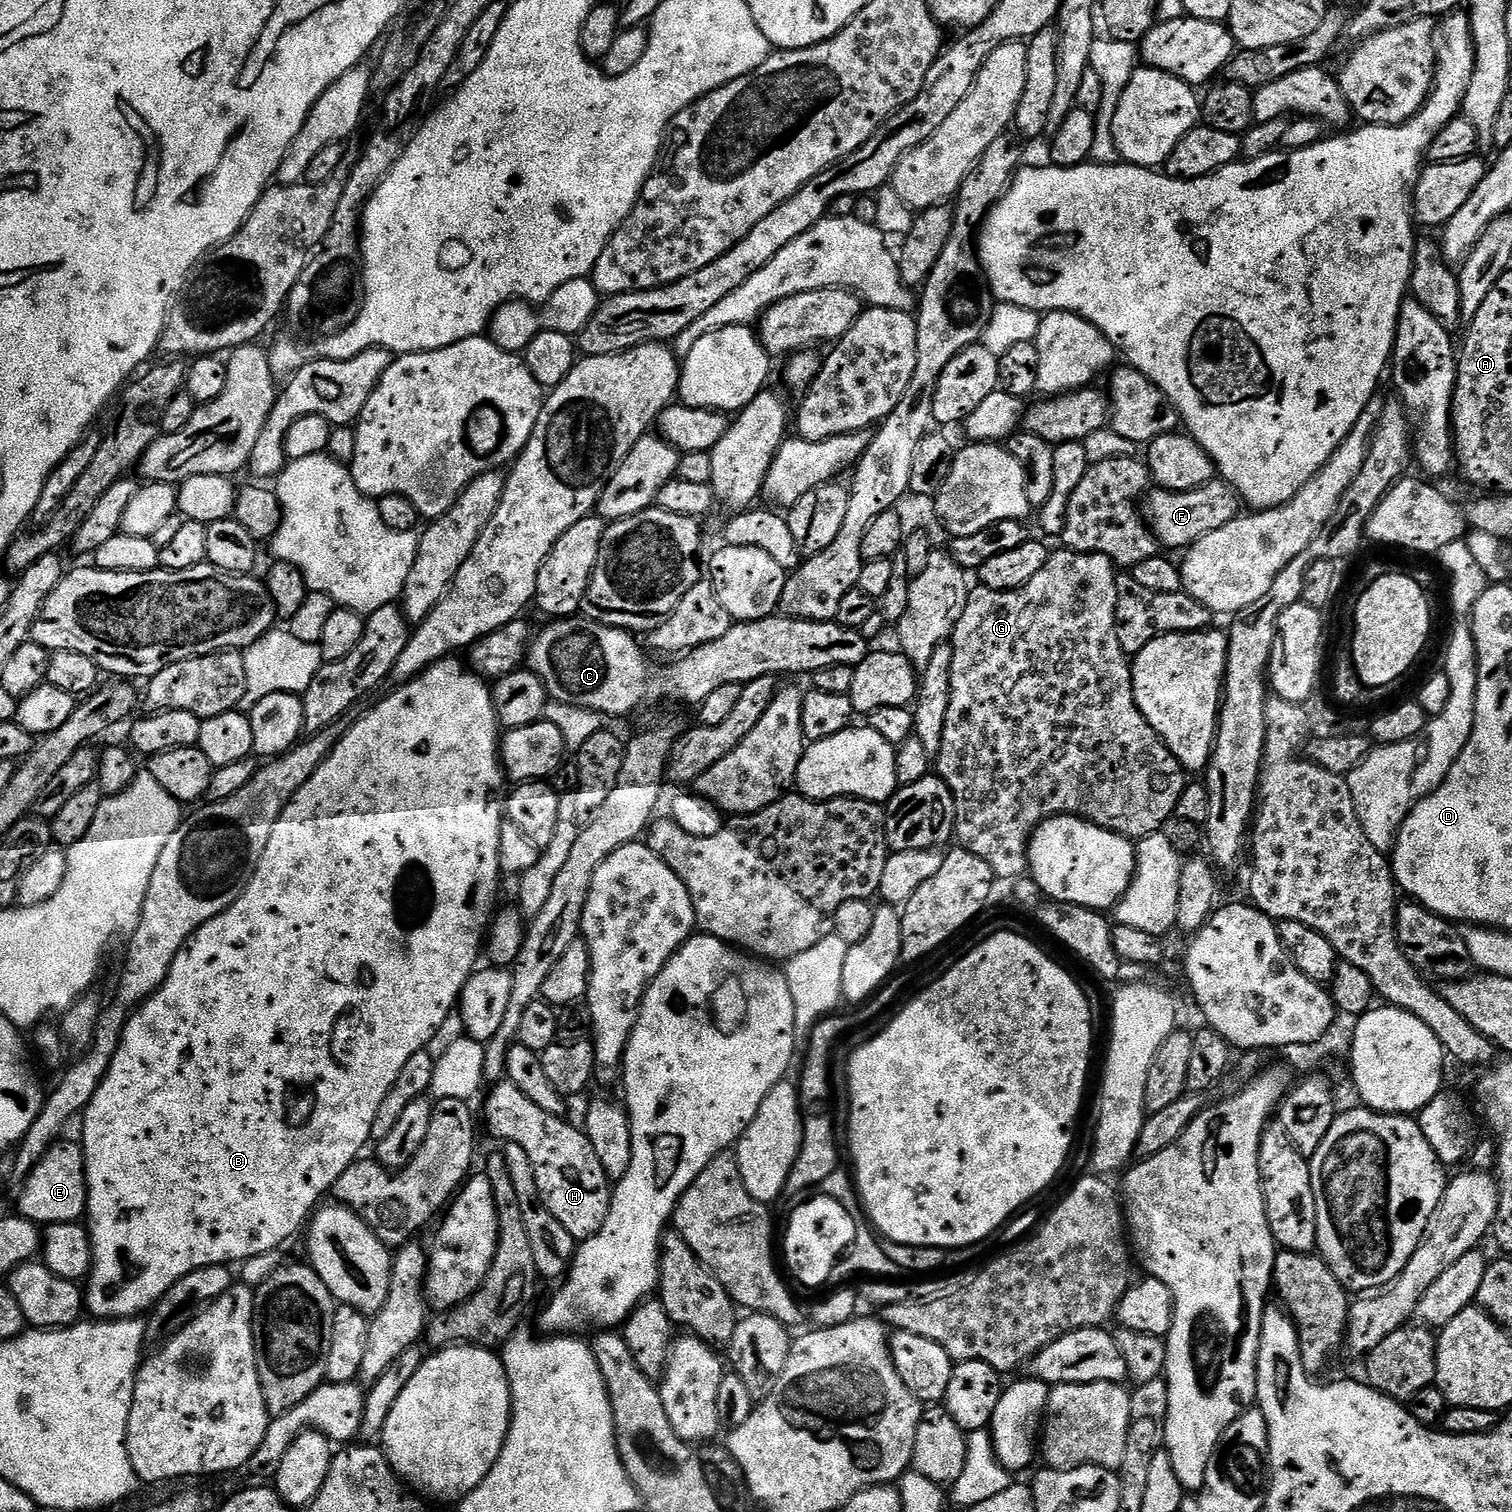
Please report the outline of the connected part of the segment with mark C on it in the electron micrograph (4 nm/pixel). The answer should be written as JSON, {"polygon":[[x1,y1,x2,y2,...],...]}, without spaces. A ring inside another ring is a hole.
{"polygon":[[773,614,762,618,761,620,746,620,743,622,733,623,730,630,726,630,726,634,722,634,722,638,718,638,714,642,708,642,702,646,694,649,693,652,685,652,676,660,673,664,656,664,652,665,648,661,649,653,636,645,637,637,633,633,624,631,623,628,611,628,605,624,600,624,597,620,589,620,587,618,556,618,544,629,535,633,534,639,530,647,528,647,528,659,526,661,527,667,534,674,538,674,538,678,542,678,542,682,546,686,549,697,553,701,561,704,568,704,570,707,584,708,586,711,597,712,601,717,608,718,608,716,628,716,631,712,639,710,643,704,656,704,660,699,665,696,668,700,681,700,684,704,692,704,692,706,698,706,706,698,710,698,710,694,713,690,718,690,718,686,726,686,727,684,739,684,741,686,749,684,754,678,762,678,763,676,774,676,777,678,783,678,783,676,796,676,799,672,805,672,805,674,811,674,822,670,826,666,850,666,855,668,856,665,863,662,865,656,870,651,869,641,864,640,860,631,854,628,844,628,842,625,829,622,827,620,794,620,790,616,783,614]]}

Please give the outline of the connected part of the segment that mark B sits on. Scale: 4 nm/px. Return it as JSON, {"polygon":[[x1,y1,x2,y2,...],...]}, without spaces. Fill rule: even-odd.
{"polygon":[[445,658,445,659,442,659,442,660,440,660,440,661,438,661,438,662,437,662,437,664,432,664,432,665,430,665,430,667,429,667,429,668,428,668,428,669,426,669,426,670,425,670,425,671,424,671,424,672,421,672,421,673,420,673,420,675,419,675,419,676,415,676,415,678,413,678,413,680,409,680,409,681,408,681,408,683,407,683,407,684,401,684,401,685,399,685,399,686,396,686,396,687,393,687,393,689,394,689,394,690,393,690,393,692,392,692,392,693,390,693,390,694,389,694,389,696,388,696,388,697,386,697,386,698,385,698,385,700,380,700,380,701,378,701,378,702,377,702,377,704,376,704,376,705,374,705,374,706,373,706,373,708,372,708,372,709,370,709,370,710,369,710,369,712,368,712,368,713,366,713,366,714,365,714,365,716,364,716,364,717,362,717,362,718,361,718,361,720,360,720,360,721,358,721,358,722,357,722,357,724,356,724,356,725,354,725,354,726,353,726,353,728,351,728,351,727,349,727,349,728,348,728,348,729,347,729,347,731,345,731,345,733,344,733,344,735,343,735,343,736,341,736,341,737,340,737,340,739,339,739,339,740,337,740,337,741,336,741,336,745,335,745,335,746,334,746,334,747,333,747,333,748,332,748,332,753,330,753,330,754,329,754,329,755,328,755,328,756,327,756,327,757,326,757,326,758,325,758,325,760,323,760,323,762,322,762,322,763,320,763,320,765,319,765,319,766,318,766,318,770,314,770,314,774,313,774,313,775,312,775,312,777,310,777,310,779,308,779,308,781,306,781,306,783,305,783,305,784,304,784,304,785,302,785,302,787,300,787,300,789,299,789,299,790,298,790,298,791,297,791,297,792,296,792,296,793,295,793,295,794,294,794,294,798,293,798,293,799,292,799,292,801,291,801,291,802,289,802,289,803,288,803,288,805,287,805,287,806,285,806,285,808,284,808,284,813,282,813,282,814,281,814,281,816,280,816,280,817,279,817,279,818,278,818,278,822,277,822,277,823,276,823,276,825,275,825,275,826,274,826,274,834,270,834,270,842,266,842,266,850,262,850,262,858,261,858,261,859,260,859,260,861,259,861,259,862,258,862,258,866,257,866,257,867,256,867,256,869,255,869,255,870,254,870,254,874,253,874,253,875,252,875,252,876,251,876,251,877,250,877,250,878,249,878,249,879,248,879,248,884,247,884,247,886,245,886,245,888,244,888,244,892,243,892,243,893,242,893,242,894,241,894,241,895,240,895,240,896,239,896,239,897,238,897,238,898,237,898,237,900,235,900,235,901,234,901,234,902,233,902,233,904,231,904,231,906,229,906,229,907,228,907,228,909,227,909,227,910,225,910,225,912,223,912,223,913,222,913,222,914,218,914,218,915,217,915,217,916,215,916,215,917,214,917,214,918,210,918,210,922,206,922,206,923,205,923,205,924,204,924,204,925,203,925,203,926,201,926,201,928,200,928,200,929,198,929,198,930,197,930,197,932,196,932,196,933,195,933,195,934,194,934,194,935,192,935,192,937,191,937,191,938,189,938,189,940,187,940,187,941,186,941,186,942,185,942,185,943,184,943,184,949,182,949,182,951,181,951,181,952,179,952,179,953,178,953,178,954,177,954,177,956,176,956,176,957,175,957,175,958,174,958,174,962,173,962,173,963,172,963,172,965,171,965,171,966,170,966,170,974,166,974,166,982,162,982,162,986,161,986,161,987,160,987,160,989,159,989,159,990,158,990,158,991,157,991,157,992,156,992,156,993,155,993,155,994,153,994,153,996,149,996,149,997,148,997,148,999,147,999,147,1000,145,1000,145,1001,144,1001,144,1003,143,1003,143,1004,141,1004,141,1005,140,1005,140,1007,139,1007,139,1008,137,1008,137,1009,135,1009,135,1011,133,1011,133,1012,132,1012,132,1013,131,1013,131,1015,129,1015,129,1016,128,1016,128,1025,127,1025,127,1026,125,1026,125,1027,124,1027,124,1033,123,1033,123,1034,122,1034,122,1038,121,1038,121,1039,120,1039,120,1045,119,1045,119,1046,118,1046,118,1050,117,1050,117,1051,116,1051,116,1053,115,1053,115,1054,114,1054,114,1058,113,1058,113,1059,112,1059,112,1061,111,1061,111,1062,110,1062,110,1070,109,1070,109,1071,108,1071,108,1073,106,1073,106,1075,104,1075,104,1081,103,1081,103,1082,102,1082,102,1086,98,1086,98,1090,97,1090,97,1091,96,1091,96,1093,95,1093,95,1094,94,1094,94,1098,93,1098,93,1099,92,1099,92,1101,90,1101,90,1102,89,1102,89,1104,88,1104,88,1107,87,1107,87,1108,85,1108,85,1109,84,1109,84,1111,83,1111,83,1113,82,1113,82,1119,83,1119,83,1122,84,1122,84,1139,83,1139,83,1141,82,1141,82,1147,83,1147,83,1150,84,1150,84,1161,85,1161,85,1162,86,1162,86,1182,87,1182,87,1183,88,1183,88,1211,87,1211,87,1213,86,1213,86,1227,87,1227,87,1229,88,1229,88,1236,89,1236,89,1237,90,1237,90,1238,91,1238,91,1239,92,1239,92,1262,91,1262,91,1265,90,1265,90,1267,89,1267,89,1270,88,1270,88,1274,87,1274,87,1277,86,1277,86,1291,85,1291,85,1292,84,1292,84,1293,83,1293,83,1297,84,1297,84,1302,85,1302,85,1305,86,1305,86,1308,87,1308,87,1311,89,1311,89,1310,90,1310,90,1311,92,1311,92,1312,93,1312,93,1314,94,1314,94,1315,96,1315,96,1316,93,1316,93,1317,96,1317,96,1318,103,1318,103,1319,105,1319,105,1320,126,1320,126,1319,129,1319,129,1318,136,1318,136,1317,139,1317,139,1316,140,1316,140,1315,141,1315,141,1314,144,1314,144,1313,147,1313,147,1312,148,1312,148,1311,149,1311,149,1310,151,1310,151,1309,153,1309,153,1308,155,1308,155,1306,156,1306,156,1304,157,1304,157,1302,158,1302,158,1301,160,1301,160,1299,161,1299,161,1298,163,1298,163,1297,164,1297,164,1295,165,1295,165,1294,166,1294,166,1290,170,1290,170,1286,174,1286,174,1282,178,1282,178,1278,186,1278,186,1274,190,1274,190,1273,191,1273,191,1272,193,1272,193,1271,194,1271,194,1270,198,1270,198,1269,199,1269,199,1268,201,1268,201,1267,202,1267,202,1266,210,1266,210,1265,211,1265,211,1264,227,1264,227,1265,231,1265,231,1264,232,1264,232,1263,233,1263,233,1261,232,1261,232,1260,236,1260,236,1261,235,1261,235,1262,243,1262,243,1261,246,1261,246,1260,249,1260,249,1258,251,1258,251,1256,257,1256,257,1255,258,1255,258,1254,266,1254,266,1253,267,1253,267,1252,269,1252,269,1251,270,1251,270,1250,274,1250,274,1249,275,1249,275,1248,280,1248,280,1247,281,1247,281,1246,284,1246,284,1243,286,1243,286,1242,287,1242,287,1240,288,1240,288,1239,290,1239,290,1238,291,1238,291,1236,292,1236,292,1235,294,1235,294,1234,295,1234,295,1232,296,1232,296,1231,298,1231,298,1230,299,1230,299,1228,300,1228,300,1227,301,1227,301,1228,300,1228,300,1231,301,1231,301,1229,303,1229,303,1228,304,1228,304,1227,305,1227,305,1224,306,1224,306,1221,307,1221,307,1220,308,1220,308,1219,309,1219,309,1217,311,1217,311,1216,312,1216,312,1215,313,1215,313,1213,315,1213,315,1212,316,1212,316,1211,317,1211,317,1208,318,1208,318,1205,319,1205,319,1204,320,1204,320,1203,321,1203,321,1201,323,1201,323,1200,324,1200,324,1199,325,1199,325,1197,324,1197,324,1198,323,1198,323,1196,324,1196,324,1195,325,1195,325,1196,326,1196,326,1197,327,1197,327,1196,328,1196,328,1195,329,1195,329,1193,331,1193,331,1191,332,1191,332,1188,333,1188,333,1187,334,1187,334,1185,335,1185,335,1184,336,1184,336,1183,337,1183,337,1182,338,1182,338,1178,342,1178,342,1174,343,1174,343,1173,344,1173,344,1172,345,1172,345,1171,346,1171,346,1169,347,1169,347,1168,349,1168,349,1166,350,1166,350,1165,351,1165,351,1164,354,1164,354,1163,356,1163,356,1161,357,1161,357,1159,358,1159,358,1157,359,1157,359,1156,360,1156,360,1155,361,1155,361,1153,363,1153,363,1152,360,1152,360,1151,362,1151,362,1150,363,1150,363,1148,364,1148,364,1147,366,1147,366,1146,367,1146,367,1144,370,1144,370,1141,371,1141,371,1140,372,1140,372,1127,373,1127,373,1126,374,1126,374,1118,375,1118,375,1117,376,1117,376,1115,377,1115,377,1114,378,1114,378,1106,382,1106,382,1098,386,1098,386,1094,387,1094,387,1093,388,1093,388,1091,389,1091,389,1090,390,1090,390,1086,394,1086,394,1078,398,1078,398,1070,402,1070,402,1066,406,1066,406,1061,408,1061,408,1060,409,1060,409,1058,410,1058,410,1054,418,1054,418,1053,419,1053,419,1052,423,1052,423,1051,425,1051,425,1049,427,1049,427,1048,428,1048,428,1047,429,1047,429,1045,428,1045,428,1043,430,1043,430,1042,431,1042,431,1040,432,1040,432,1039,434,1039,434,1038,435,1038,435,1036,436,1036,436,1031,438,1031,438,1030,439,1030,439,1028,440,1028,440,1027,442,1027,442,1026,443,1026,443,1024,444,1024,444,1023,446,1023,446,1022,447,1022,447,1020,448,1020,448,1015,450,1015,450,1014,451,1014,451,1012,452,1012,452,1015,453,1015,453,1012,454,1012,454,1009,455,1009,455,1008,456,1008,456,1007,457,1007,457,1004,458,1004,458,1001,459,1001,459,999,460,999,460,992,461,992,461,991,462,991,462,990,463,990,463,988,464,988,464,987,465,987,465,986,466,986,466,982,467,982,467,981,468,981,468,979,470,979,470,978,471,978,471,977,472,977,472,974,473,974,473,972,475,972,475,971,476,971,476,969,477,969,477,967,478,967,478,961,476,961,476,959,478,959,478,958,479,958,479,956,482,956,482,945,483,945,483,944,484,944,484,943,485,943,485,940,486,940,486,933,487,933,487,931,488,931,488,929,489,929,489,927,490,927,490,921,491,921,491,920,492,920,492,919,493,919,493,916,494,916,494,907,493,907,493,908,492,908,492,903,494,903,494,902,495,902,495,900,496,900,496,887,498,887,498,886,499,886,499,884,500,884,500,879,502,879,502,873,501,873,501,870,500,870,500,831,501,831,501,830,502,830,502,826,503,826,503,825,504,825,504,824,505,824,505,823,506,823,506,787,505,787,505,788,504,788,504,784,505,784,505,785,506,785,506,773,505,773,505,771,504,771,504,769,503,769,503,767,502,767,502,765,501,765,501,763,500,763,500,741,501,741,501,739,502,739,502,729,501,729,501,727,500,727,500,725,499,725,499,724,497,724,497,723,496,723,496,711,495,711,495,710,494,710,494,706,493,706,493,705,492,705,492,689,491,689,491,687,489,687,489,685,488,685,488,684,487,684,487,683,485,683,485,681,484,681,484,680,483,680,483,679,481,679,481,677,479,677,479,676,477,676,477,675,476,675,476,673,475,673,475,672,473,672,473,671,472,671,472,669,471,669,471,668,469,668,469,667,467,667,467,666,466,666,466,664,465,664,465,661,464,661,464,660,463,660,463,659,460,659,460,660,456,660,456,659,460,659,460,658]]}

